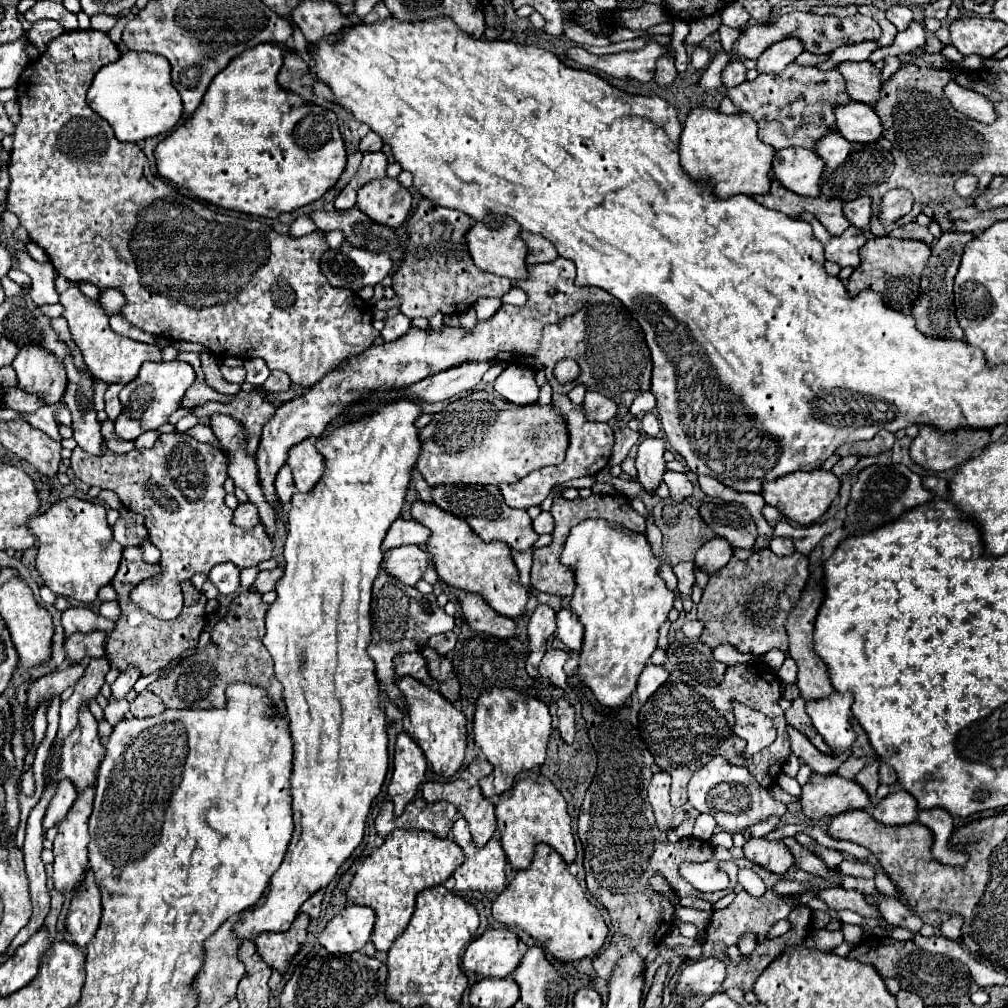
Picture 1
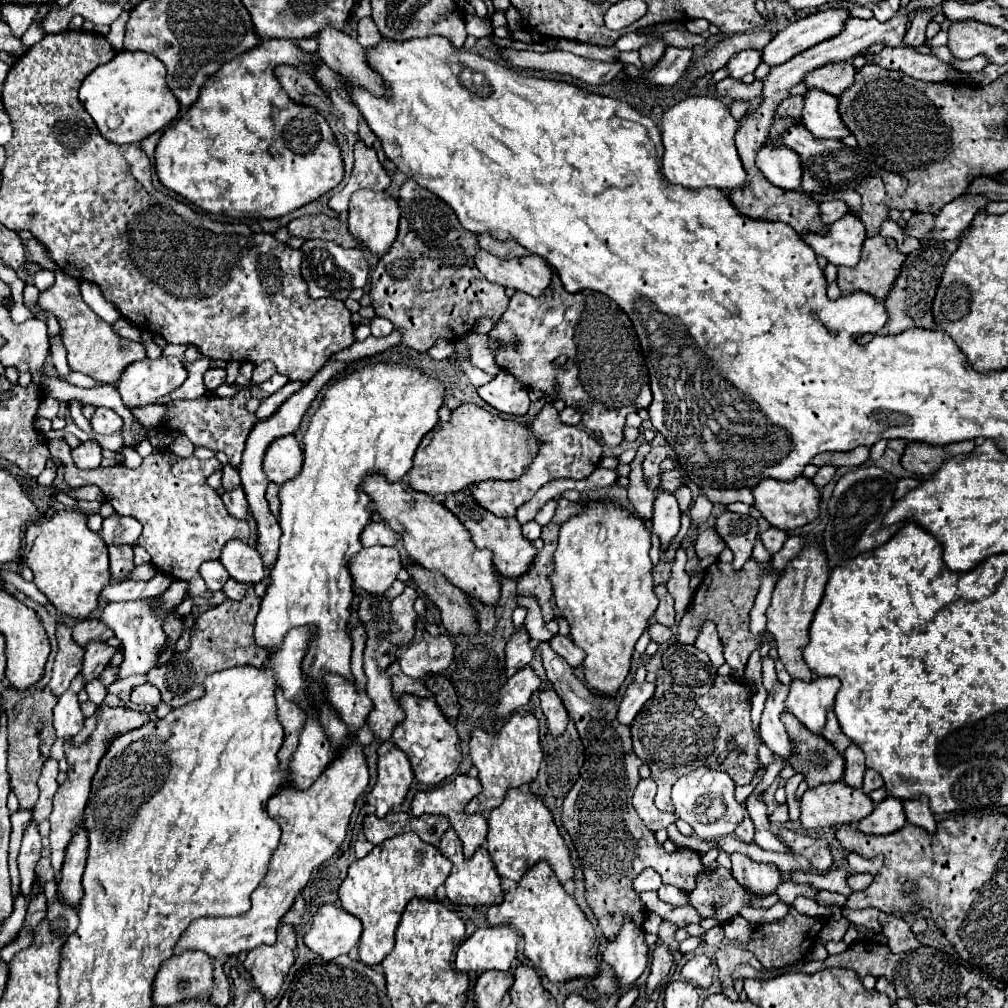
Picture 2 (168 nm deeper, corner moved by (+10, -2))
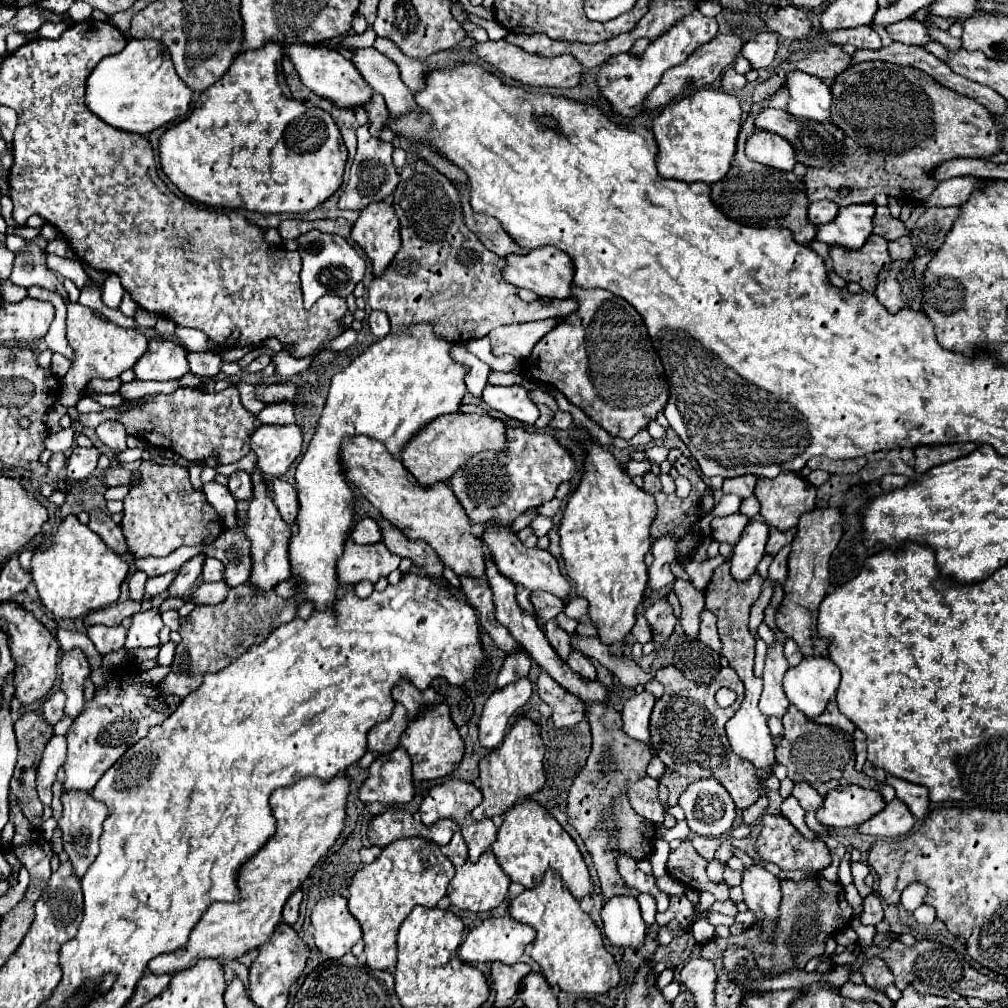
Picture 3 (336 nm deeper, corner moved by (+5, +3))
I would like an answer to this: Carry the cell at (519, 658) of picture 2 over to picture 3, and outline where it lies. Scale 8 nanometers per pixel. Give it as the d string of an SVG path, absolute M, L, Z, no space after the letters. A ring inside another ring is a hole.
M516 649L516 651L508 653L506 659L504 659L504 665L502 665L500 673L498 673L498 681L496 681L498 689L514 683L514 681L520 679L522 675L528 675L530 661L532 661L532 659L530 659L530 655L528 655L524 649Z

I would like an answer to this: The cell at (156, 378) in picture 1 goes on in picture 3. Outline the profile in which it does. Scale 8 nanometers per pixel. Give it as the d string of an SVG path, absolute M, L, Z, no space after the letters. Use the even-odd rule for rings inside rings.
M154 337L148 341L148 351L142 355L142 359L138 359L132 371L136 379L180 379L190 369L186 355L188 351L180 343L172 339L160 341L160 337Z

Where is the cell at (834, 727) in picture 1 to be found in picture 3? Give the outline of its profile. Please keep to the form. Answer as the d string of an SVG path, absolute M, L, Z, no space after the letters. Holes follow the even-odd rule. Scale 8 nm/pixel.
M826 657L802 659L802 663L788 669L784 677L786 697L810 719L816 719L826 709L838 685L840 671Z

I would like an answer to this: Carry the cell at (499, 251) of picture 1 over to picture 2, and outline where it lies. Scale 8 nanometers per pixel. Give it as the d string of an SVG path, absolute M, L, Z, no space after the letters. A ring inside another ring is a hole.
M479 250L475 264L489 282L531 294L535 298L541 296L551 282L551 266L541 256L523 256L507 262Z

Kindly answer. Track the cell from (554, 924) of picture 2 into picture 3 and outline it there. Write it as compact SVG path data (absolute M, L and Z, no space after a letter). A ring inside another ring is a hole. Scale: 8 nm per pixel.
M548 869L534 889L526 889L510 901L510 917L526 923L536 931L536 939L526 953L542 967L542 975L550 985L558 985L570 993L606 993L620 981L618 965L606 951L598 925L586 915L574 895L562 883L558 871Z

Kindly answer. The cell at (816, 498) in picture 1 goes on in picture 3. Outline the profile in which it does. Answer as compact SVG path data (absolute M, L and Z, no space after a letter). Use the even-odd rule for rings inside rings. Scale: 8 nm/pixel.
M796 473L758 479L754 495L760 501L764 521L780 531L796 527L798 519L816 507L816 487Z

